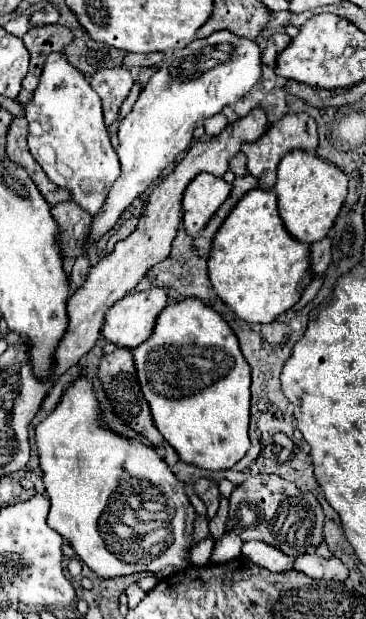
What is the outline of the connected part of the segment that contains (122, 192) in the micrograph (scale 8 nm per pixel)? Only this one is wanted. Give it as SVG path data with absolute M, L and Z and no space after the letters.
M228 30L214 32L208 38L194 40L182 50L174 50L158 72L140 92L132 112L120 124L120 146L116 148L122 174L114 182L104 210L94 216L90 230L90 244L106 234L120 218L120 214L138 198L164 170L182 154L190 142L196 126L218 114L224 106L238 102L262 78L262 48L248 38L236 38Z

